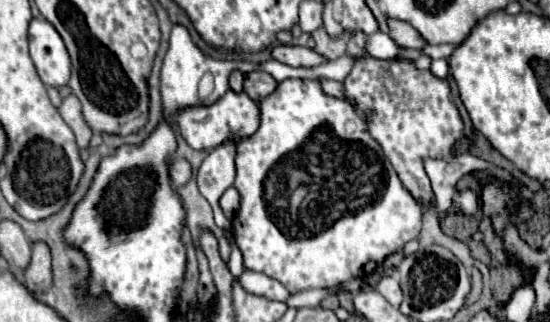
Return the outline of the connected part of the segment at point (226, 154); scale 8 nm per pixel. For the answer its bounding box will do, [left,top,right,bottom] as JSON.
[198,142,236,230]

